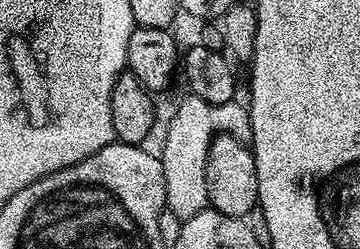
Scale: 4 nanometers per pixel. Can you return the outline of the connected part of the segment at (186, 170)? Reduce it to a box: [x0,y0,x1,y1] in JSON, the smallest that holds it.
[163,96,251,219]

